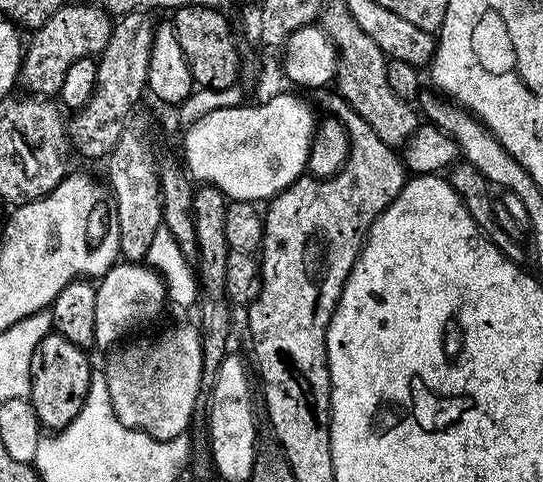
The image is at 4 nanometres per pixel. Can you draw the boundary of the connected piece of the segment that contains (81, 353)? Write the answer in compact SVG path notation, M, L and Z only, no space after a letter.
M49 333L38 341L38 349L34 349L34 357L30 357L30 393L34 413L38 417L41 428L55 433L60 431L84 408L84 402L90 389L90 381L94 364L88 360L89 352L85 348L74 345L74 341L66 341L66 337Z

